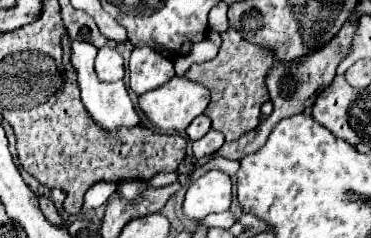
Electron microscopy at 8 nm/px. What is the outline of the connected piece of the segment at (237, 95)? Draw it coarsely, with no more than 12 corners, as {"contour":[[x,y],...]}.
{"contour":[[222,34],[184,78],[210,90],[204,114],[226,142],[260,124],[268,52]]}

